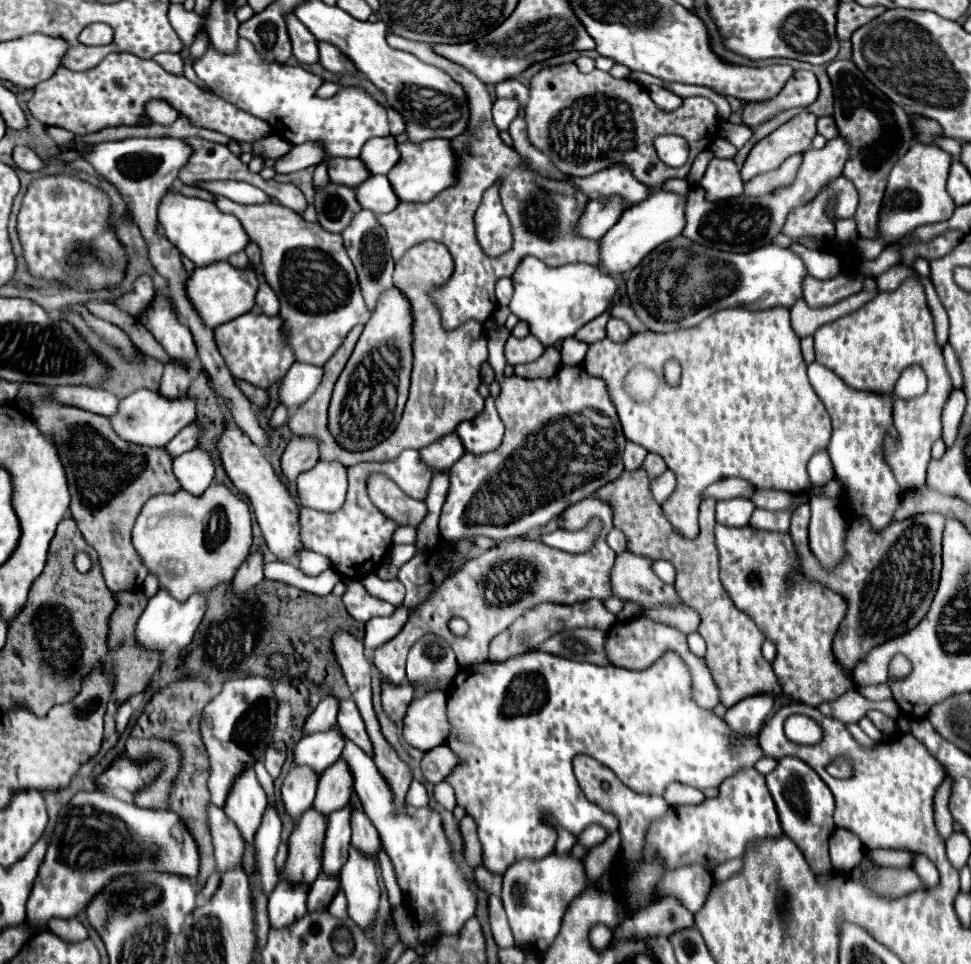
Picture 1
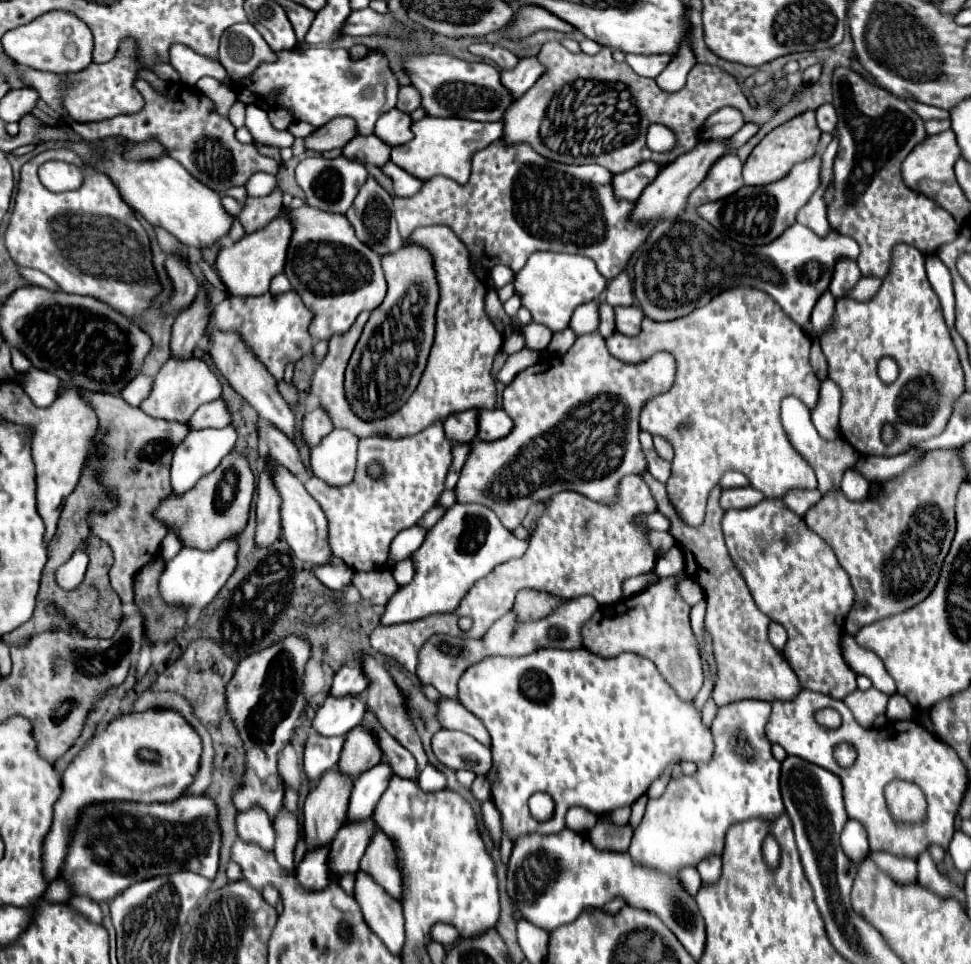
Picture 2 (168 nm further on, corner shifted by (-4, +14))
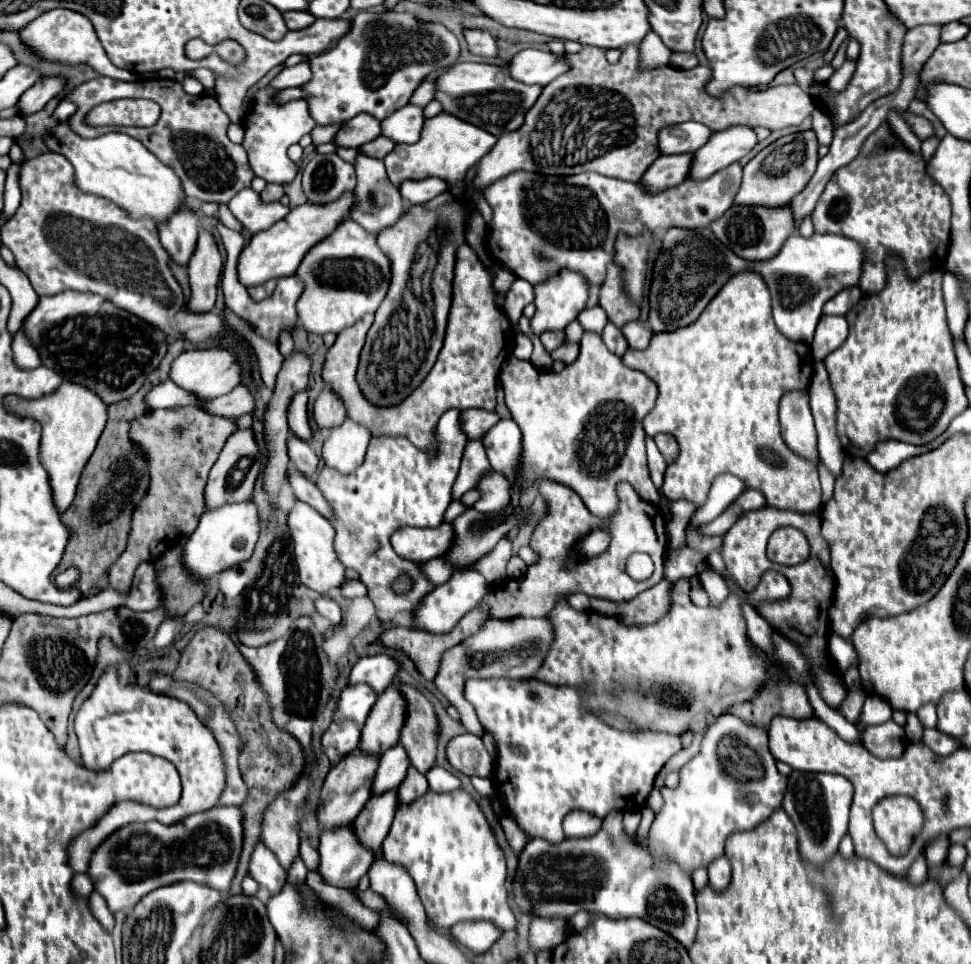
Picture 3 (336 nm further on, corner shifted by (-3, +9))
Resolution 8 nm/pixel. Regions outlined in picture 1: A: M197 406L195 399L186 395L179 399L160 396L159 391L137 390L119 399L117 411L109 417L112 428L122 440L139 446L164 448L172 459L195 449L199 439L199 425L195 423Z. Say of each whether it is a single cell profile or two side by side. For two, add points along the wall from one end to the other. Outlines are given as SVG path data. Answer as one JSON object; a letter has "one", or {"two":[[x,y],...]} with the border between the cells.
{"A":{"two":[[194,423],[191,422],[185,425],[162,446]]}}

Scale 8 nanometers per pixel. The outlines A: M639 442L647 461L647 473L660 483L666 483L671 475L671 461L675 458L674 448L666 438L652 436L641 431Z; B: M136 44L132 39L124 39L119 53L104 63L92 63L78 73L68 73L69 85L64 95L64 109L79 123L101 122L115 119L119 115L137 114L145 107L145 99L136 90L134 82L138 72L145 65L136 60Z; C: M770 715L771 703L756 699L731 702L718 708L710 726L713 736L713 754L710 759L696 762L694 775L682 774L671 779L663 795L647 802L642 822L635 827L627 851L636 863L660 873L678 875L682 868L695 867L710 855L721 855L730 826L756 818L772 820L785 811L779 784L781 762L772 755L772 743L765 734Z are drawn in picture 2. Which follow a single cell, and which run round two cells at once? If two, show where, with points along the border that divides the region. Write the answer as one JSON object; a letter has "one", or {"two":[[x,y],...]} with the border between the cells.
{"A":{"two":[[653,437],[652,443],[655,451],[662,458],[670,461]]},"B":"one","C":"one"}

